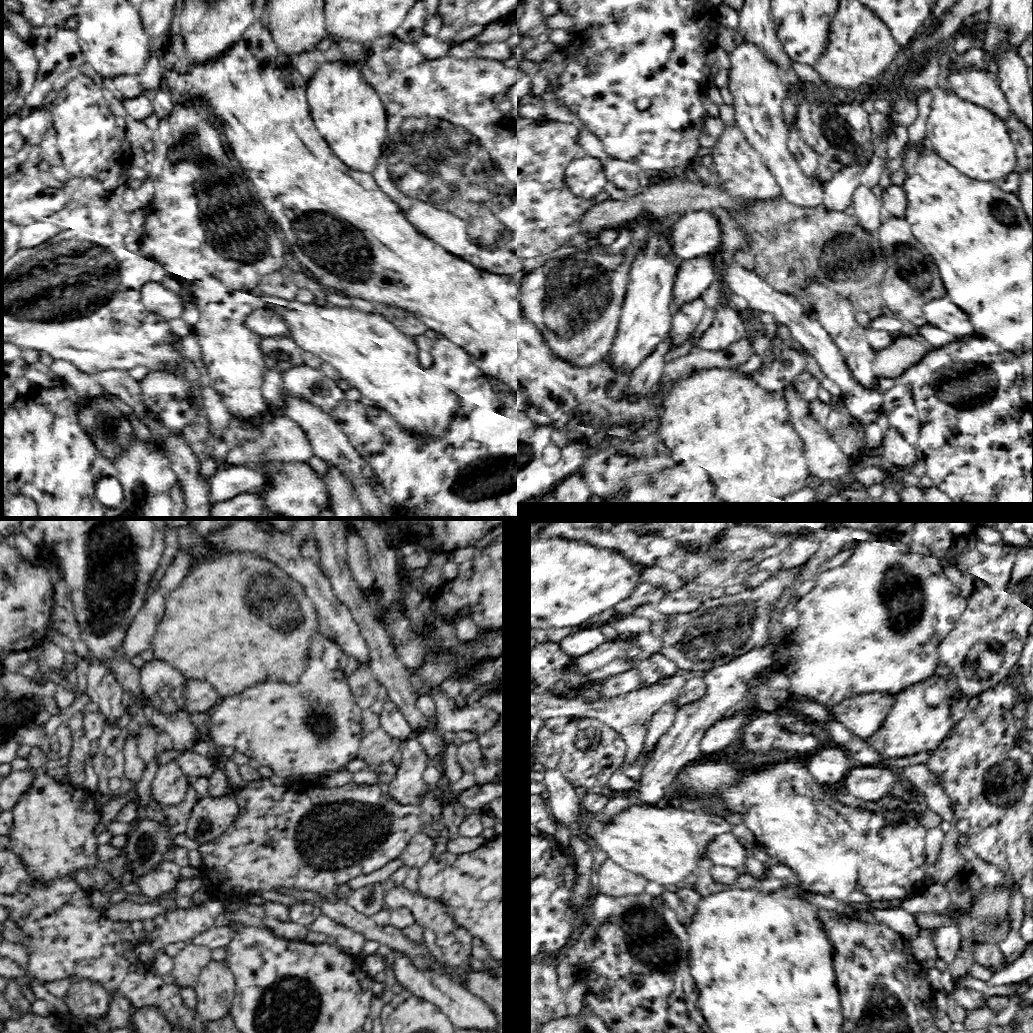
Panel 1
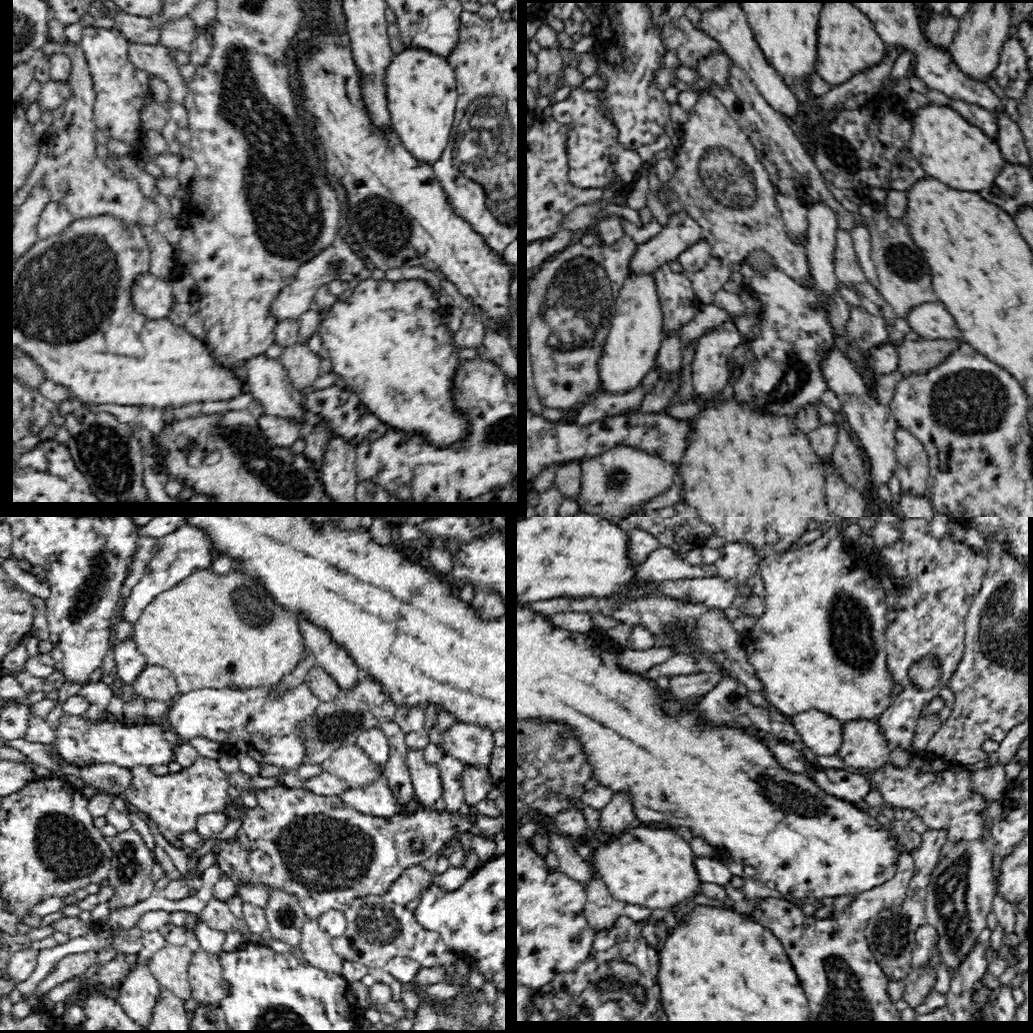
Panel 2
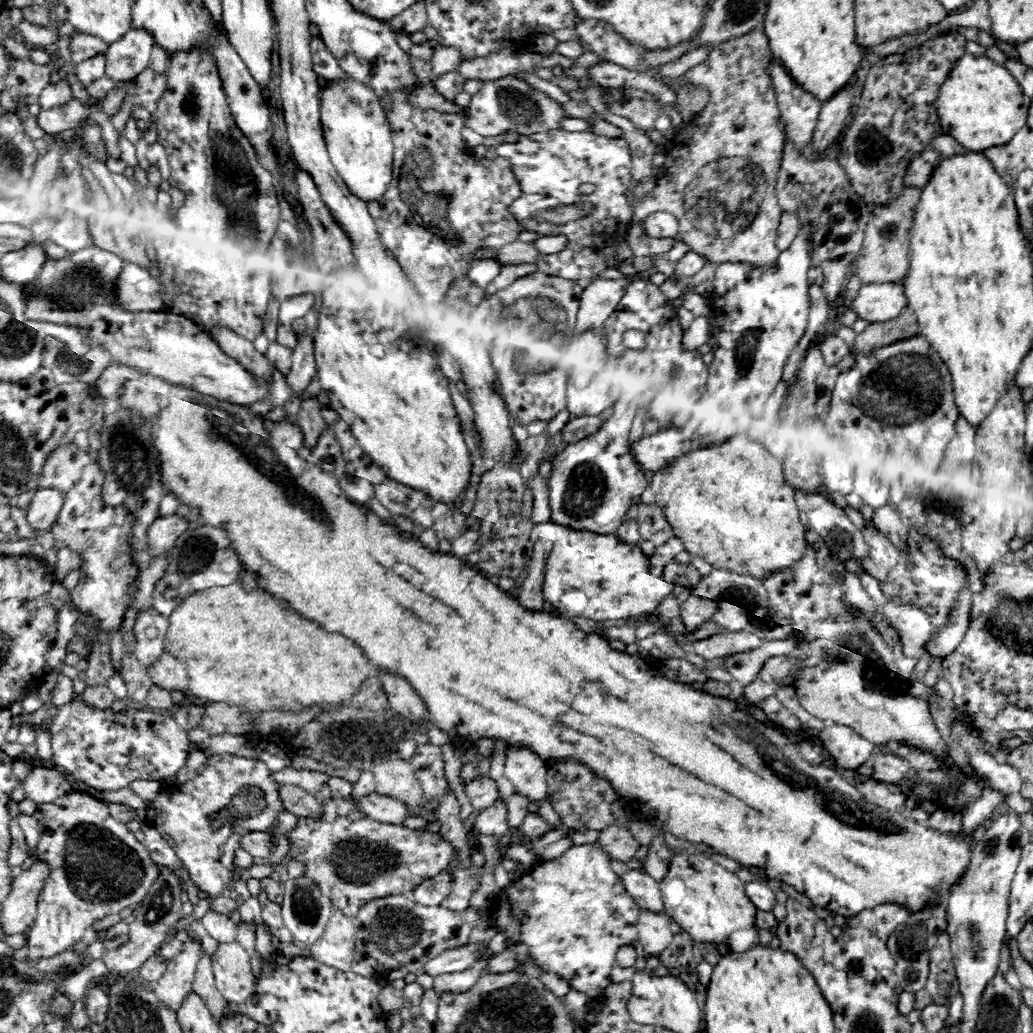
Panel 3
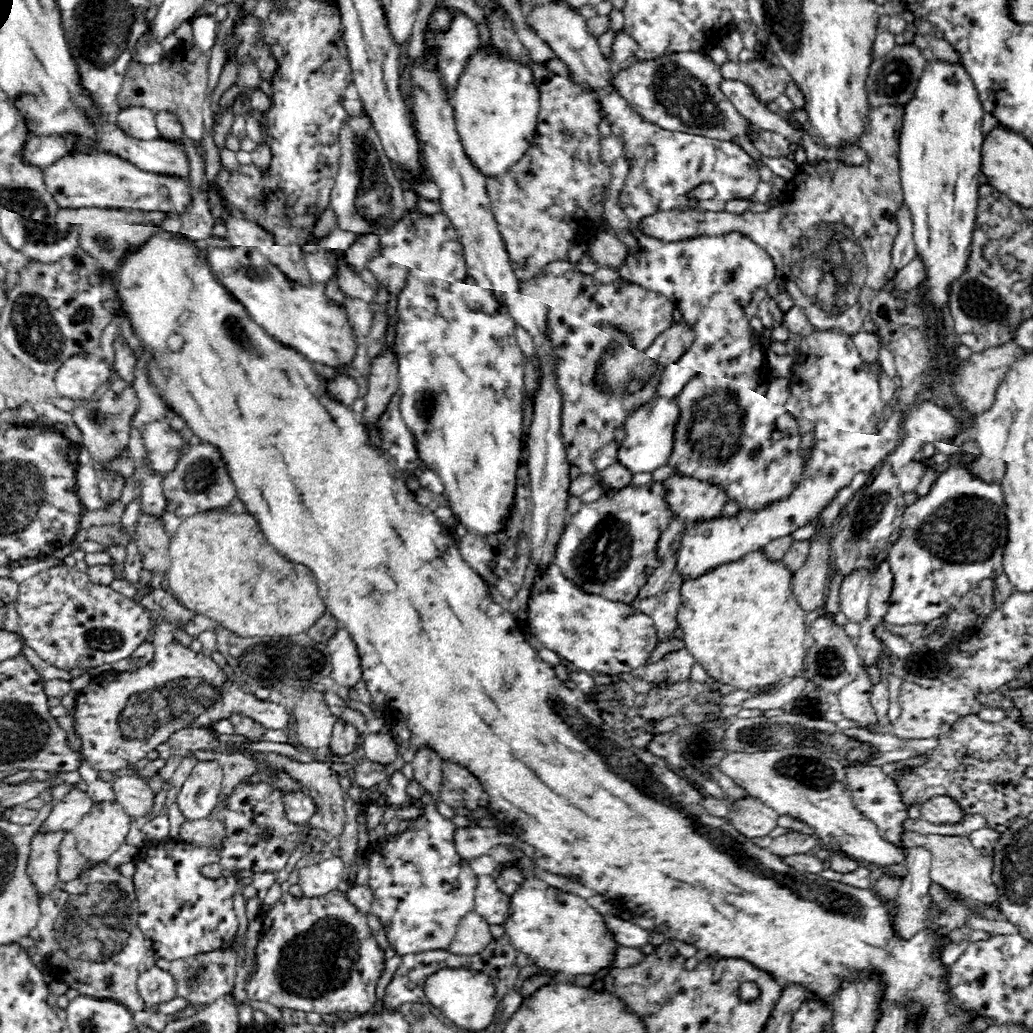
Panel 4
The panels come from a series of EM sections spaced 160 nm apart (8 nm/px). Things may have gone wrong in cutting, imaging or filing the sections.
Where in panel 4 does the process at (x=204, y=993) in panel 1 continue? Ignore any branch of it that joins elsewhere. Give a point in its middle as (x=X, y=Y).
(x=103, y=830)

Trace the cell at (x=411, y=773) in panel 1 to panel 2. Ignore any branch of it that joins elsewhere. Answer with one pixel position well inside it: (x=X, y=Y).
(x=378, y=800)

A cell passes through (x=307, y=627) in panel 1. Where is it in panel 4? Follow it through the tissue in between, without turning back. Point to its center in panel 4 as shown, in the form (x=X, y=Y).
(x=219, y=566)

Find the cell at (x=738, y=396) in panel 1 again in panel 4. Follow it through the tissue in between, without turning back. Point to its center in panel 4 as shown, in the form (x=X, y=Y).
(x=741, y=623)

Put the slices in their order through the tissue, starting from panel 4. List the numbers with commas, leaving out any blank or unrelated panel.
4, 3, 2, 1

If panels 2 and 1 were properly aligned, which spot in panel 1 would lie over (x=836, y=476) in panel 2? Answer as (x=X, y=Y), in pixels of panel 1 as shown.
(x=822, y=449)

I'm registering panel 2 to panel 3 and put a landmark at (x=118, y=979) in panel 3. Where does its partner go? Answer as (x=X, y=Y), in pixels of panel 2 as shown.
(x=79, y=968)

